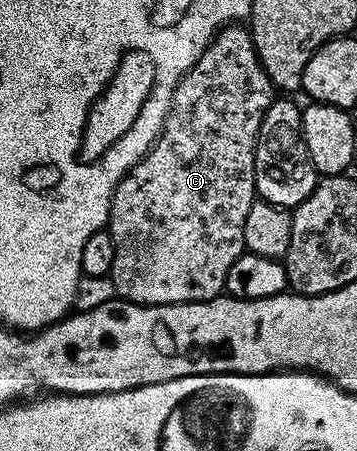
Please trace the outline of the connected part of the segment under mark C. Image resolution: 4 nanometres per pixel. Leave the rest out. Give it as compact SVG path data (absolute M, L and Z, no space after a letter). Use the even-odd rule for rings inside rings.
M227 25L224 26L219 32L216 33L214 39L212 39L211 44L205 49L205 53L201 53L201 57L193 64L192 67L184 73L183 79L177 85L177 89L173 93L171 98L171 108L167 114L167 118L163 121L163 128L161 133L155 139L155 143L148 150L146 155L143 156L141 161L137 161L131 166L131 170L127 172L127 175L119 184L117 189L113 193L111 198L111 218L109 220L109 230L111 236L113 237L113 269L111 270L110 278L115 286L115 294L120 299L127 299L130 303L140 303L143 307L156 307L157 305L173 305L174 303L205 303L208 299L218 299L224 294L225 288L227 286L227 278L229 277L229 269L233 265L233 261L237 261L237 257L241 257L245 253L245 248L243 242L245 241L245 217L249 213L249 209L255 203L257 198L257 192L255 190L255 142L259 136L259 130L261 129L261 121L265 117L265 113L269 109L269 105L276 98L277 89L269 81L269 77L265 73L265 69L261 65L261 61L257 57L255 52L255 46L251 40L250 30L243 25Z

